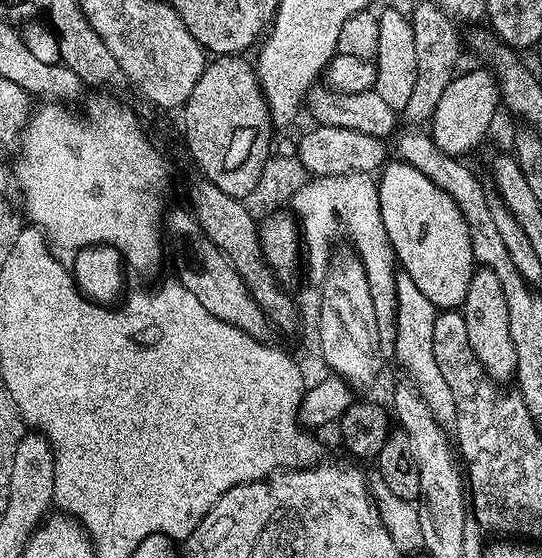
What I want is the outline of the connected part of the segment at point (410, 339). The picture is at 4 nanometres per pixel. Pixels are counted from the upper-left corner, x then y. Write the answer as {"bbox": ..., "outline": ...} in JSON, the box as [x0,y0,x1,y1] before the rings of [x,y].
{"bbox":[392,270,455,427],"outline":[[[395,270],[394,280],[396,281],[396,333],[392,336],[394,355],[398,358],[399,365],[410,375],[411,384],[424,397],[425,403],[432,410],[432,415],[436,417],[438,423],[445,427],[453,426],[455,402],[449,391],[449,386],[445,384],[444,377],[441,376],[440,369],[436,365],[436,357],[432,354],[432,325],[436,321],[439,308],[434,307],[432,301],[428,301],[428,297],[424,297],[424,293],[420,293],[420,289],[416,289],[416,281],[412,281],[412,277],[408,277],[406,271]]]}

